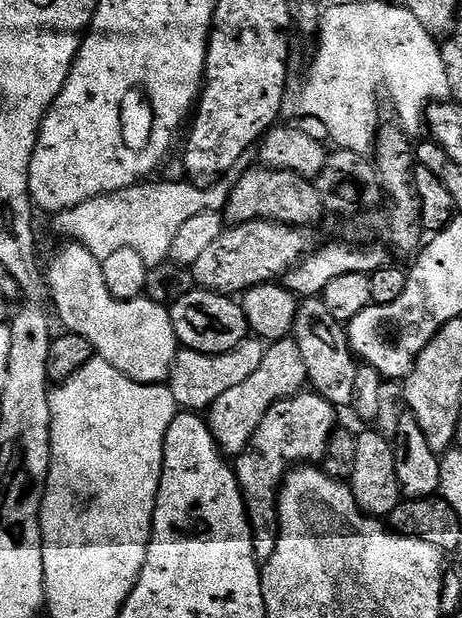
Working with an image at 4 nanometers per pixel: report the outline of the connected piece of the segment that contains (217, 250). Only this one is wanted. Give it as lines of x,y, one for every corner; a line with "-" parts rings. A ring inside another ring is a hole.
248,221
242,225
233,225
226,228
225,232
211,243
211,248
206,251
191,267
194,282
200,288
212,293
226,295
243,295
257,285
268,285
284,278
293,266
298,265
301,258
314,248
315,242
308,237
306,230
292,225
278,225
275,221

